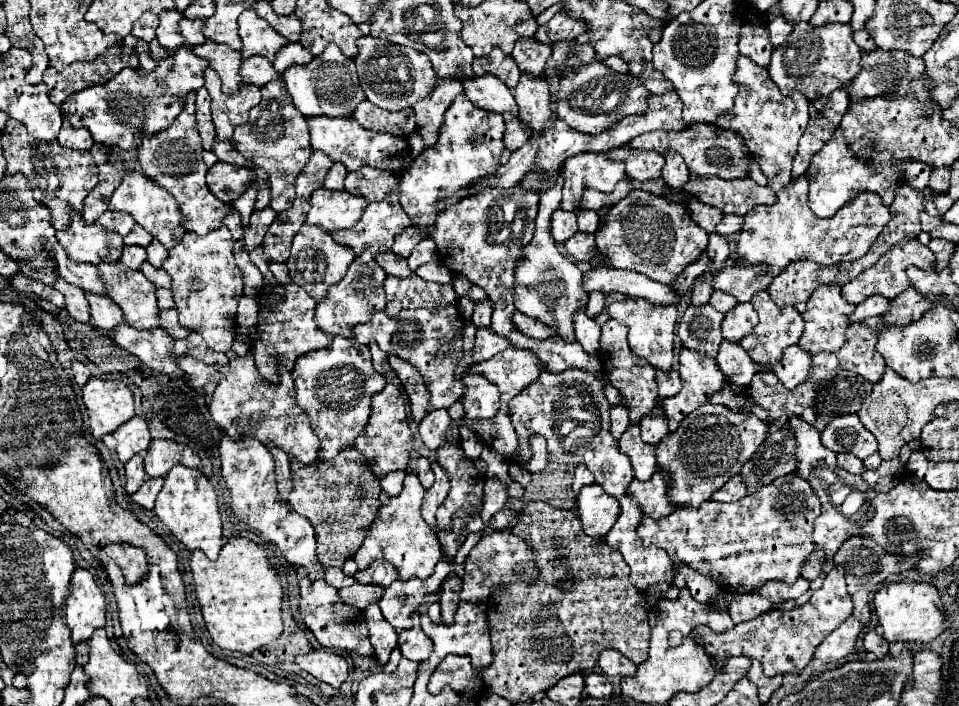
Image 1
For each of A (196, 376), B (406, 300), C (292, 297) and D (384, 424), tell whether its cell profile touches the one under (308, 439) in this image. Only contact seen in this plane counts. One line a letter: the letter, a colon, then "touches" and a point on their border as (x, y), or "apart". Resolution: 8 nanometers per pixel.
A: touches (216, 385)
B: apart
C: touches (261, 375)
D: apart

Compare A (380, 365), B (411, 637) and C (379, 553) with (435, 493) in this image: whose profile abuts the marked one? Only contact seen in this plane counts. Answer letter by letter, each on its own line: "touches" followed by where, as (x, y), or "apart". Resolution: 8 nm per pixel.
A: apart
B: apart
C: touches (422, 514)

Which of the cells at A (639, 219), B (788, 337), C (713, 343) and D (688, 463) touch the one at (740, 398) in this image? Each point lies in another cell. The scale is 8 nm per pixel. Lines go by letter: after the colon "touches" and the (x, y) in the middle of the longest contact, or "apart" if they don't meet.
A: apart
B: apart
C: apart
D: touches (741, 409)

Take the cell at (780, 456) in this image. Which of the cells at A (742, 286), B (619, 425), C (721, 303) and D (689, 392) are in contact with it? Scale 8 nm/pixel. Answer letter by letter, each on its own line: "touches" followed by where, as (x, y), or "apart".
A: apart
B: apart
C: apart
D: apart

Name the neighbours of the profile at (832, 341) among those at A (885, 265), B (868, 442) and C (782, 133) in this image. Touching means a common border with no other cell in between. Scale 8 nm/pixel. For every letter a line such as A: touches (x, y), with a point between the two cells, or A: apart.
A: touches (844, 298)
B: apart
C: apart

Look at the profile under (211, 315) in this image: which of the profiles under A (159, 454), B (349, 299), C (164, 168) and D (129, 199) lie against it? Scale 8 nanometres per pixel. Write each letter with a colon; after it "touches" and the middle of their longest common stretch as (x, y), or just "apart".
A: apart
B: apart
C: touches (204, 234)
D: touches (177, 241)

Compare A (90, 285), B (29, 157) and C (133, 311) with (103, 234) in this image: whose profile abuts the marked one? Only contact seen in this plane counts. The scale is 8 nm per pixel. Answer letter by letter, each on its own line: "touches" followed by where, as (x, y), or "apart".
A: touches (73, 259)
B: touches (70, 220)
C: touches (108, 261)

